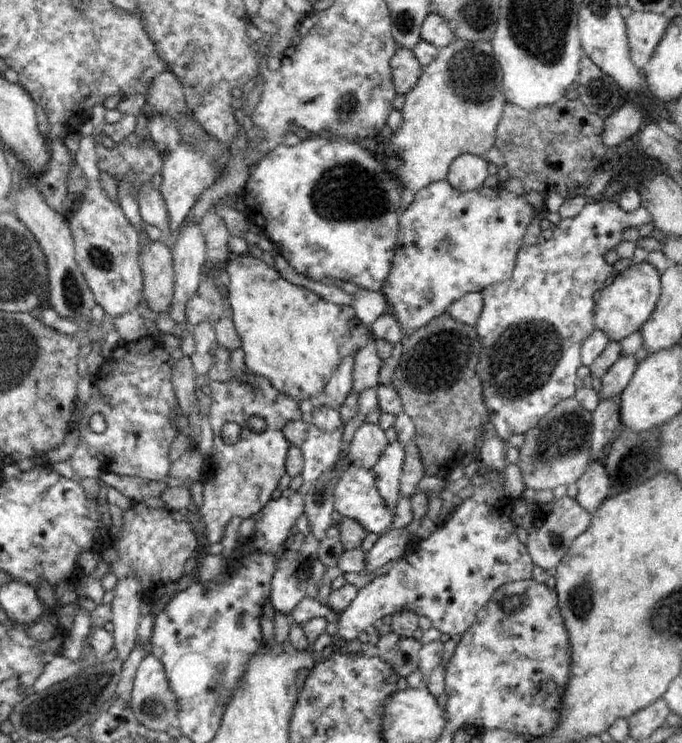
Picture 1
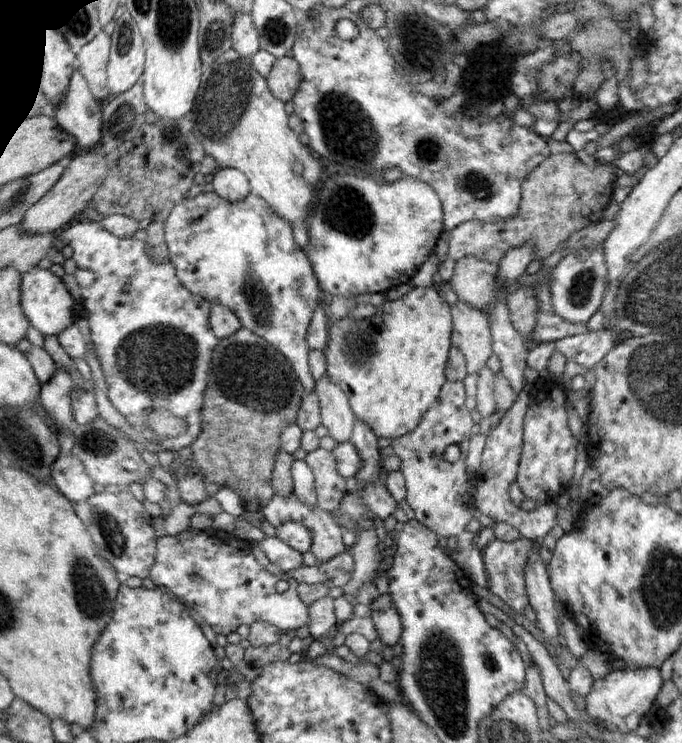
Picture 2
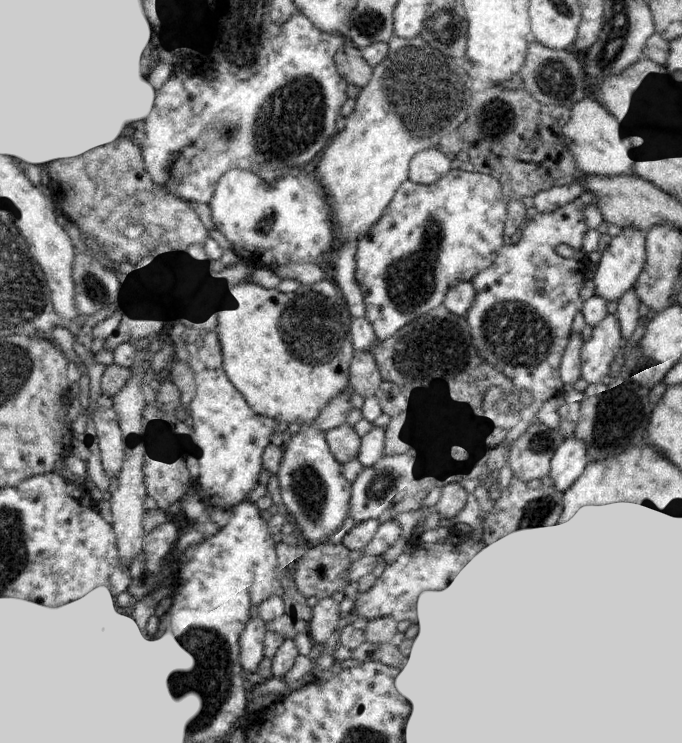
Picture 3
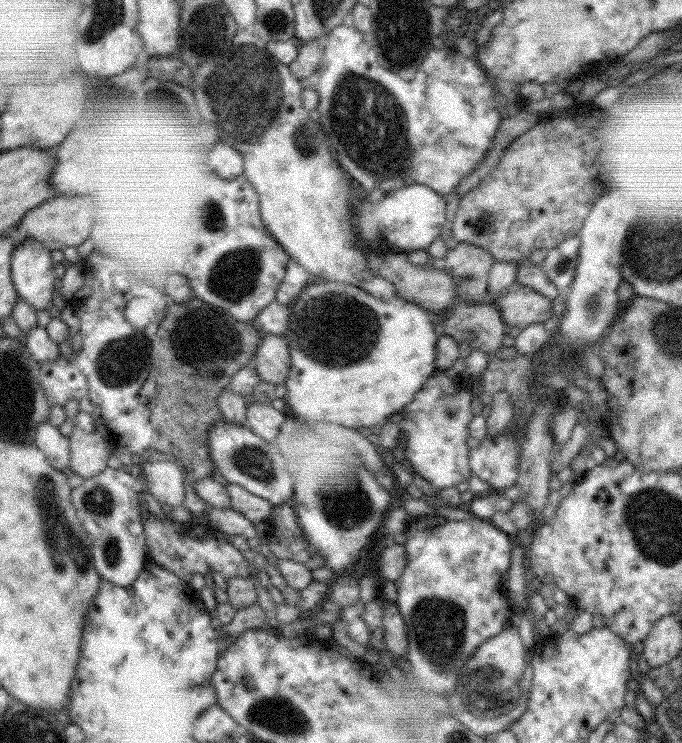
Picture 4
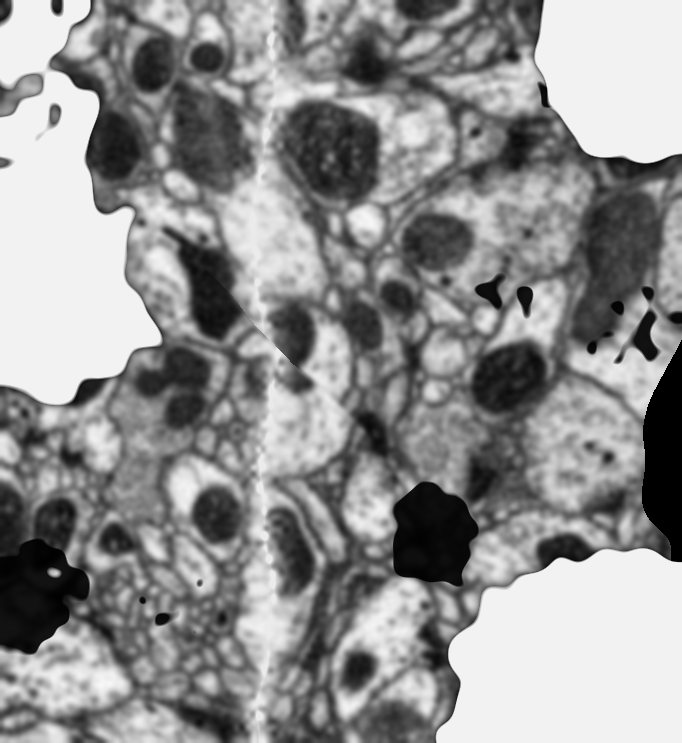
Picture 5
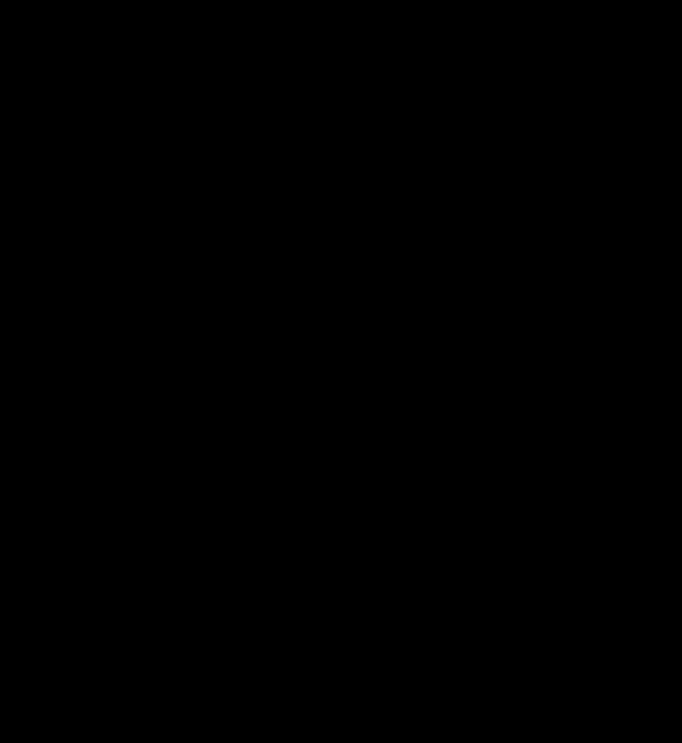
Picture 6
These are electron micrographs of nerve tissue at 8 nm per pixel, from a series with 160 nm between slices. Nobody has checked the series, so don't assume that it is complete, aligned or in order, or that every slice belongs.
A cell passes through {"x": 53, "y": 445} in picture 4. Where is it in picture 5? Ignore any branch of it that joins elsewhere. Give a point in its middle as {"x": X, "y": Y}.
{"x": 2, "y": 444}

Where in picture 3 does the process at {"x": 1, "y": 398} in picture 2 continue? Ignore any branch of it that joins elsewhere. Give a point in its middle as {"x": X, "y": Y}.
{"x": 675, "y": 334}

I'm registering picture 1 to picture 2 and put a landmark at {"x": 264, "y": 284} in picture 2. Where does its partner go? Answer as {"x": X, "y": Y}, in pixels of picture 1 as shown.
{"x": 430, "y": 270}

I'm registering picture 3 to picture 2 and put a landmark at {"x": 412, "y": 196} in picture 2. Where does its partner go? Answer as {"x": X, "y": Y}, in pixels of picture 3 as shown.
{"x": 247, "y": 177}

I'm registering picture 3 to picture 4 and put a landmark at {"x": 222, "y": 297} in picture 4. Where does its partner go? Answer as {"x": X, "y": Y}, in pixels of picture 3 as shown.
{"x": 417, "y": 304}

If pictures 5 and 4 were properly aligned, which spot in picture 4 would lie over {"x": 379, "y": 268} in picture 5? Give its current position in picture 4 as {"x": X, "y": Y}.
{"x": 448, "y": 261}

